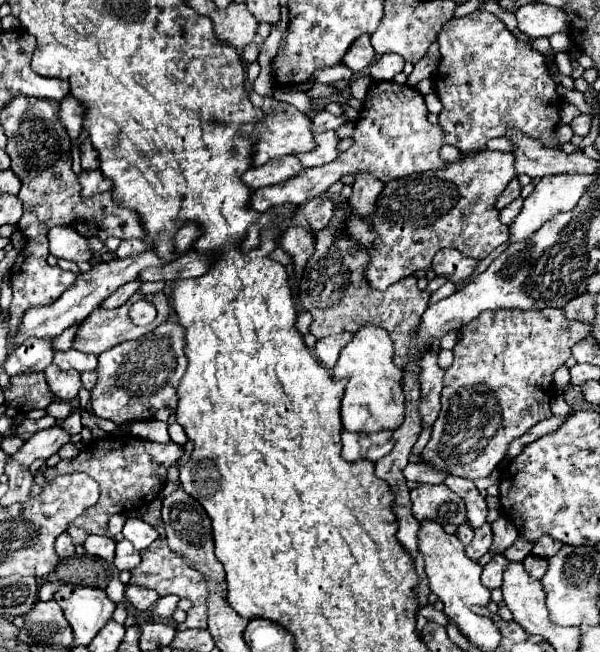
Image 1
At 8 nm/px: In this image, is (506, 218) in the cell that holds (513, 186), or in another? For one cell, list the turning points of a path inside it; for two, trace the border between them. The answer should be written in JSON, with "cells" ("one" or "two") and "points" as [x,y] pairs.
{"cells":"two","points":[[500,210],[510,205],[510,203],[518,199],[518,197],[521,197]]}

